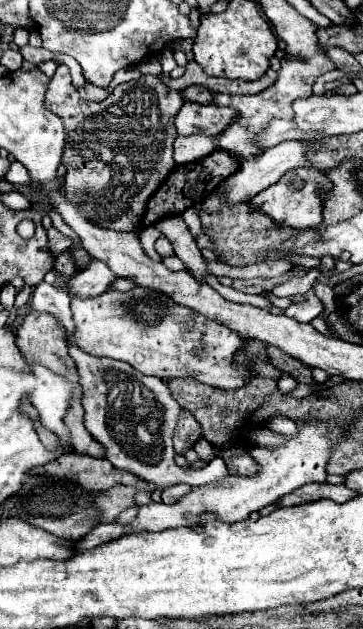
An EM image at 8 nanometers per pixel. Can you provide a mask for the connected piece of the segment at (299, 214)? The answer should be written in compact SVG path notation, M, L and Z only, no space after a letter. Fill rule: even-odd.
M300 167L298 171L288 171L278 183L270 185L266 191L260 191L250 201L250 207L268 215L278 227L294 227L294 229L316 227L316 223L322 221L322 201L318 199L318 191L322 187L330 187L322 171L316 171L314 167Z

